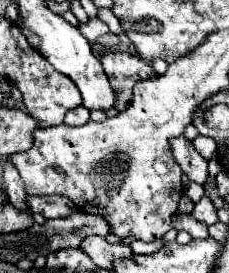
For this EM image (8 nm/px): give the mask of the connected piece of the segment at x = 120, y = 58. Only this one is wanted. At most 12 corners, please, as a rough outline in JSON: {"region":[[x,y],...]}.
{"region":[[129,52],[99,60],[115,90],[115,110],[131,102],[133,86],[155,76]]}

